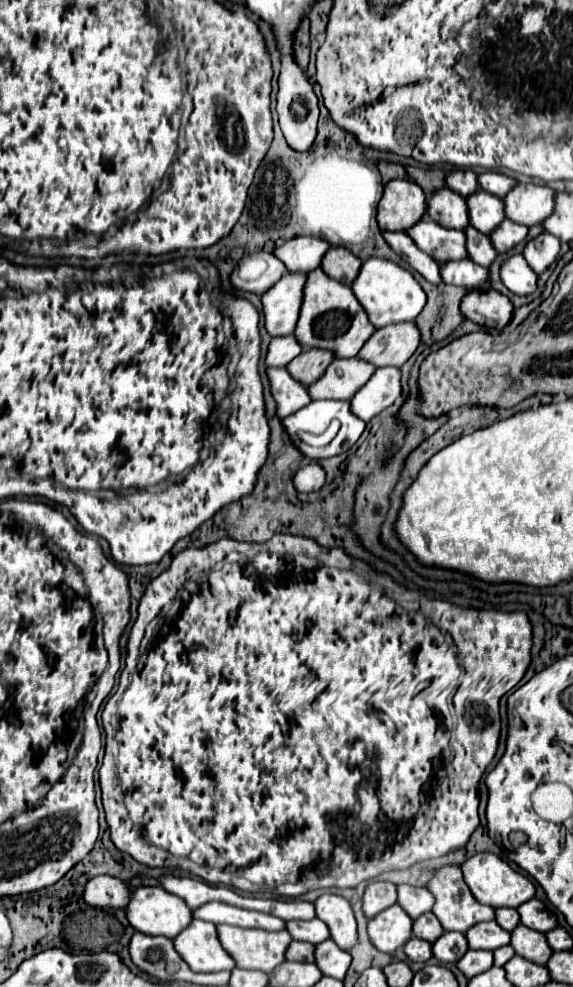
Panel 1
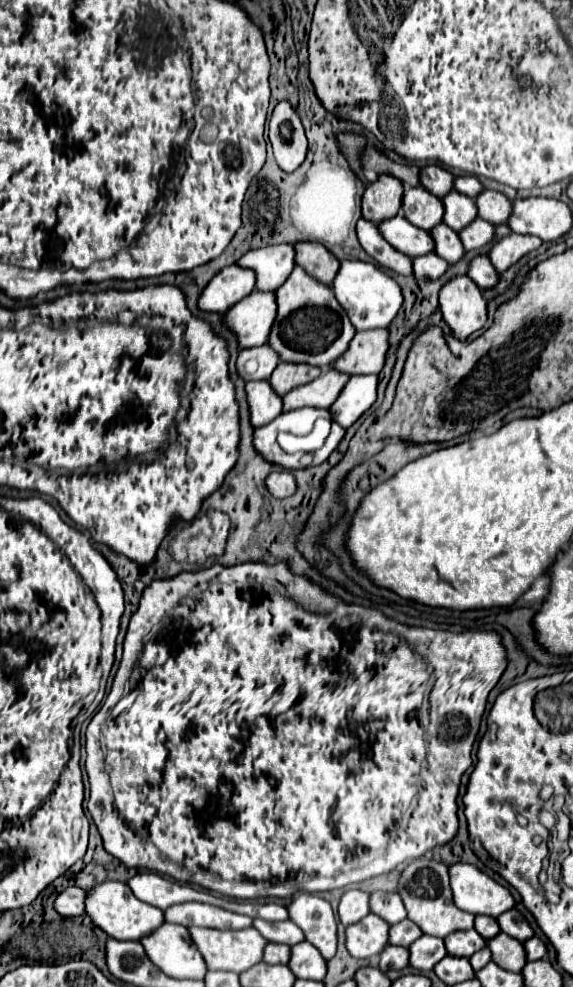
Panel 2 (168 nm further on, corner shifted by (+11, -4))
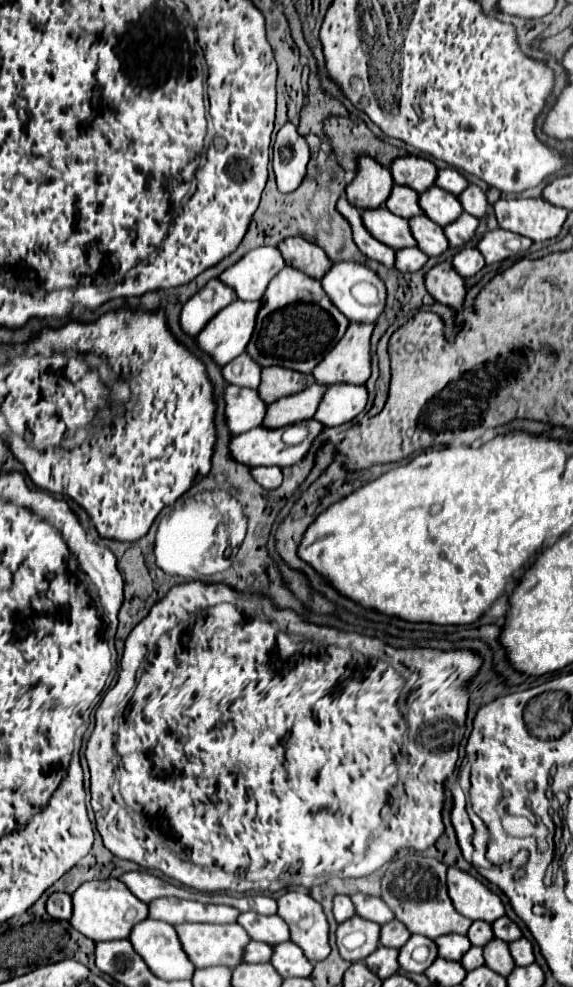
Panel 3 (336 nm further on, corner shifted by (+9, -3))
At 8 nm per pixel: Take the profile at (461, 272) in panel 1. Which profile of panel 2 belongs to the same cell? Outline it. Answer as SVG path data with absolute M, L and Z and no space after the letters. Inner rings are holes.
M435 253L413 257L413 277L415 279L439 279L447 271L447 261Z

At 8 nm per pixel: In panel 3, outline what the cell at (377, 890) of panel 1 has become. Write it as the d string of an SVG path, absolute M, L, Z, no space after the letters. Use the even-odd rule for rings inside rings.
M345 894L335 896L335 900L333 900L333 914L335 914L335 920L339 924L345 922L345 920L349 920L349 918L353 918L355 916L355 908L353 908L351 898L345 896Z

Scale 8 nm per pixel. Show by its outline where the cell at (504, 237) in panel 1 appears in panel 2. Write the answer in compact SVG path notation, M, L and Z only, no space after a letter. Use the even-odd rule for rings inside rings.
M475 217L475 221L471 221L463 231L459 231L459 239L465 247L465 251L475 251L479 247L485 247L493 241L493 225Z

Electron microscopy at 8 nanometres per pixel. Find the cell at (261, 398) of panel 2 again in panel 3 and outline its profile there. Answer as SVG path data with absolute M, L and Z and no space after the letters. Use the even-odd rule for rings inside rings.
M227 386L225 402L227 402L227 410L225 410L227 422L233 436L263 424L267 404L261 400L257 390L241 388L241 386Z

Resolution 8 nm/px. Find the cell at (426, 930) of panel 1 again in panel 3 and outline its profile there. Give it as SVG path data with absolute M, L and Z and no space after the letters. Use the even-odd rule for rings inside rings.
M391 920L381 926L381 944L389 948L401 948L409 940L409 930L399 920Z

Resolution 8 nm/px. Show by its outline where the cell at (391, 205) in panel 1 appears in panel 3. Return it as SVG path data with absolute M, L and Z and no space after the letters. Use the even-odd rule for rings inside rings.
M363 156L359 160L359 170L355 180L347 186L347 200L359 210L381 208L389 198L393 184L395 184L393 176L385 166L377 164L369 156Z

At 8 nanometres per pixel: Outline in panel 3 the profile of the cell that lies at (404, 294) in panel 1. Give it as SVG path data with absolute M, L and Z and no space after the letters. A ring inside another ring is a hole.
M337 262L331 266L331 270L325 274L325 278L321 280L323 290L327 292L327 296L333 300L333 304L351 320L351 322L359 322L359 324L375 324L377 318L383 314L385 310L385 300L387 300L387 288L385 282L377 276L377 272L373 272L371 268L367 268L365 264L359 262Z

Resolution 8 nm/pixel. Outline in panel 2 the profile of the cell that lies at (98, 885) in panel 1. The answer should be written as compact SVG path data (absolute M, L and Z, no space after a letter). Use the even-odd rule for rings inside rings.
M67 887L53 903L55 911L61 917L77 917L83 915L83 901L85 901L87 891L79 887Z

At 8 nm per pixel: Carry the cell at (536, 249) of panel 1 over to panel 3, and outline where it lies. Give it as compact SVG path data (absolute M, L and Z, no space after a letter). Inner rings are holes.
M497 228L493 232L487 232L479 240L477 248L485 256L487 264L495 264L495 262L501 262L505 258L515 256L517 252L527 250L531 244L533 244L533 240L529 240L525 236L519 236L519 234L513 234L513 232Z

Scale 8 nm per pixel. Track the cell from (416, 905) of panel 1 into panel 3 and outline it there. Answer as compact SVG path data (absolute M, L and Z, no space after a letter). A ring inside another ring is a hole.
M355 894L353 904L355 904L355 910L357 910L357 916L361 916L365 920L385 924L385 922L395 918L393 912L389 912L387 904L381 898L373 898L373 896L367 896L367 894Z

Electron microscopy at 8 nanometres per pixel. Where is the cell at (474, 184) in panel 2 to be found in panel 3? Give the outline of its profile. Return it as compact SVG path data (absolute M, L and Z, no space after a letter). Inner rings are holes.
M455 168L439 170L439 176L437 176L437 182L435 182L435 184L437 184L439 188L455 194L455 196L459 196L459 194L469 186L467 178L465 178L461 172L457 172Z

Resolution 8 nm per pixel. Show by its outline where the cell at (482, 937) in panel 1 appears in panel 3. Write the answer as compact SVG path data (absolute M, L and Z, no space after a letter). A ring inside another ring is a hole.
M445 934L439 936L435 942L439 946L439 956L447 960L461 960L461 956L465 956L465 952L471 948L469 938L461 934Z

